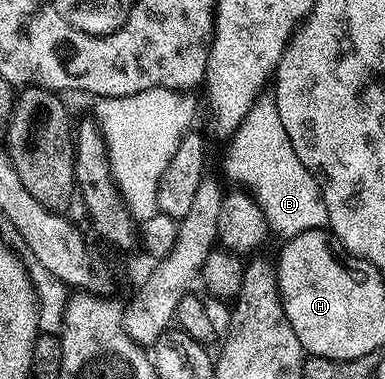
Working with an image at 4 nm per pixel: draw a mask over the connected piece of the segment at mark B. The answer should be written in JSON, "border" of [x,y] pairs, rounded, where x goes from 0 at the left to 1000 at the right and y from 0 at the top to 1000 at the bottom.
{"border":[[[670,266],[605,356],[605,380],[584,417],[582,467],[623,485],[675,536],[712,620],[764,628],[800,607],[829,607],[855,594],[849,538],[839,538],[834,499],[813,456],[766,412],[745,338],[725,317],[717,266]]]}

